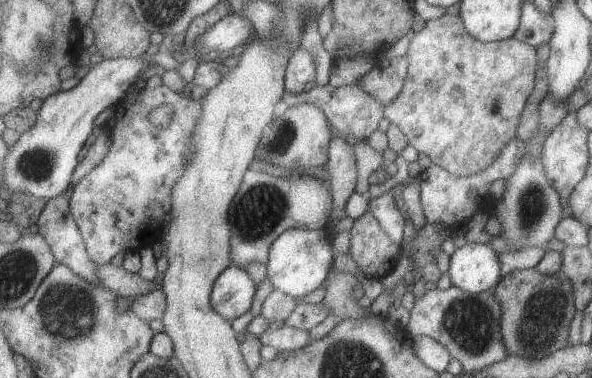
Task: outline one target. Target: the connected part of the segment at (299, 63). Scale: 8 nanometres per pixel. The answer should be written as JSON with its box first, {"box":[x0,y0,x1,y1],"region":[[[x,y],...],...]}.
{"box":[286,45,318,95],"region":[[[302,45],[291,58],[286,86],[299,95],[310,92],[318,85],[318,61],[307,47]]]}

